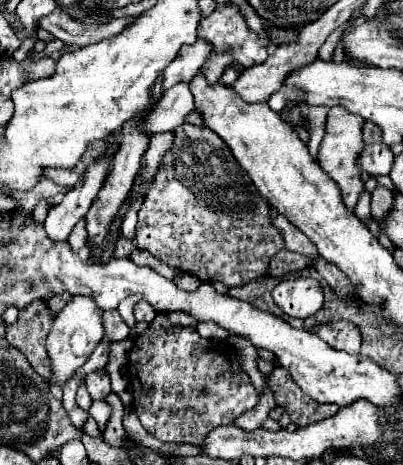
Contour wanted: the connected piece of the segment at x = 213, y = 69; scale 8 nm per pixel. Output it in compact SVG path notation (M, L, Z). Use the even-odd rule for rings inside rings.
M215 51L211 53L209 61L203 65L203 71L205 71L205 77L209 79L209 83L217 81L223 73L225 67L229 67L233 63L233 59L229 59L229 55L217 55Z

